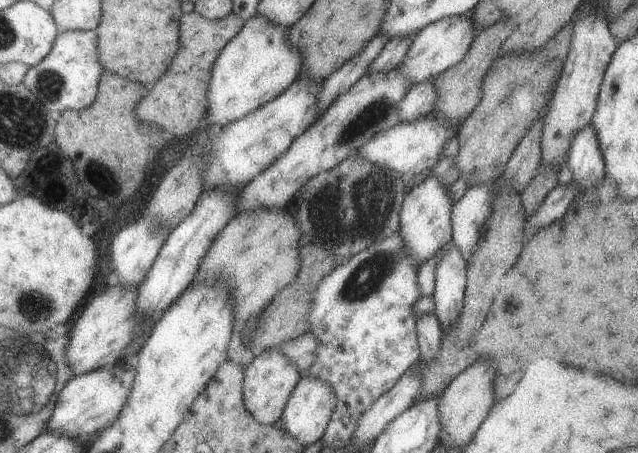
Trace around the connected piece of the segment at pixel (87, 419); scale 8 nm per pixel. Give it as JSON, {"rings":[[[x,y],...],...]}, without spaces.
{"rings":[[[122,361],[110,367],[99,368],[81,375],[74,375],[59,392],[56,406],[52,409],[51,419],[48,421],[46,431],[66,433],[72,436],[91,437],[94,432],[101,432],[105,428],[112,426],[112,423],[120,416],[122,407],[127,403],[128,397],[133,389],[137,375],[136,362],[125,363]]]}

